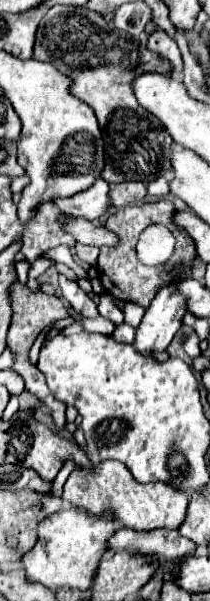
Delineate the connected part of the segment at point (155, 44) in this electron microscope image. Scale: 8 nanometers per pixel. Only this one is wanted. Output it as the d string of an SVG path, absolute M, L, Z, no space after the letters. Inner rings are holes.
M157 29L155 33L149 35L149 45L147 45L151 51L163 55L165 59L171 59L175 71L173 71L173 77L175 79L183 79L183 61L181 61L181 51L177 47L177 43L163 31L163 29Z

